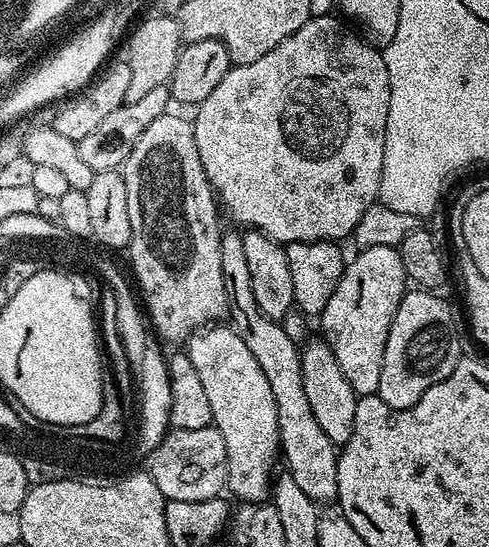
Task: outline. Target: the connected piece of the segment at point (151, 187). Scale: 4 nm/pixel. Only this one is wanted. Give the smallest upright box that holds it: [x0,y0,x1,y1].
[122,111,228,342]

